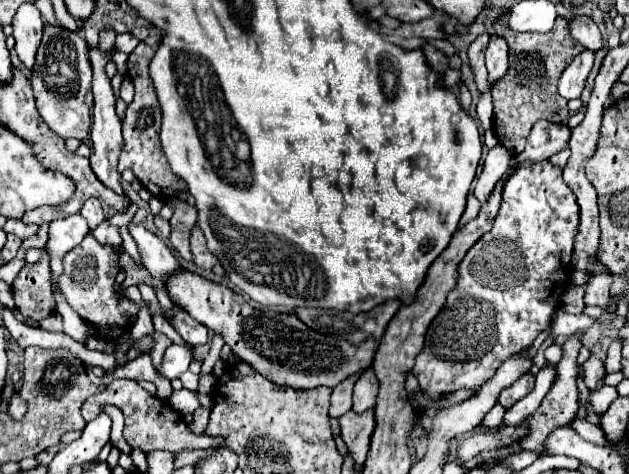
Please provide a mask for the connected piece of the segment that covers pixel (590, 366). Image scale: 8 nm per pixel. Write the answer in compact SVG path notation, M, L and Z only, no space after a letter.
M591 355L589 361L587 361L583 367L585 367L585 385L587 385L587 389L595 389L597 383L599 383L599 381L603 379L603 375L605 375L605 365L603 365L603 361Z

